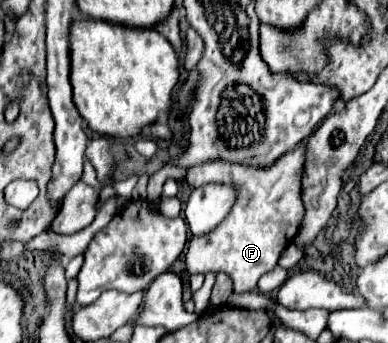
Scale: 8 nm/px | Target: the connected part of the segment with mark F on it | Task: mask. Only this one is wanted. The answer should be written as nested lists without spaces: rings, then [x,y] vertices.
[[[299,144],[297,148],[275,160],[275,164],[263,168],[227,160],[207,160],[203,164],[187,168],[185,180],[189,186],[199,186],[205,182],[225,182],[237,184],[239,188],[239,198],[227,218],[219,224],[219,228],[213,228],[207,236],[191,238],[185,256],[189,274],[207,274],[211,270],[219,270],[231,276],[233,291],[237,294],[257,288],[261,274],[277,266],[281,252],[287,248],[287,244],[291,244],[305,216],[305,206],[301,200],[301,172],[305,164],[305,152],[307,146]]]

